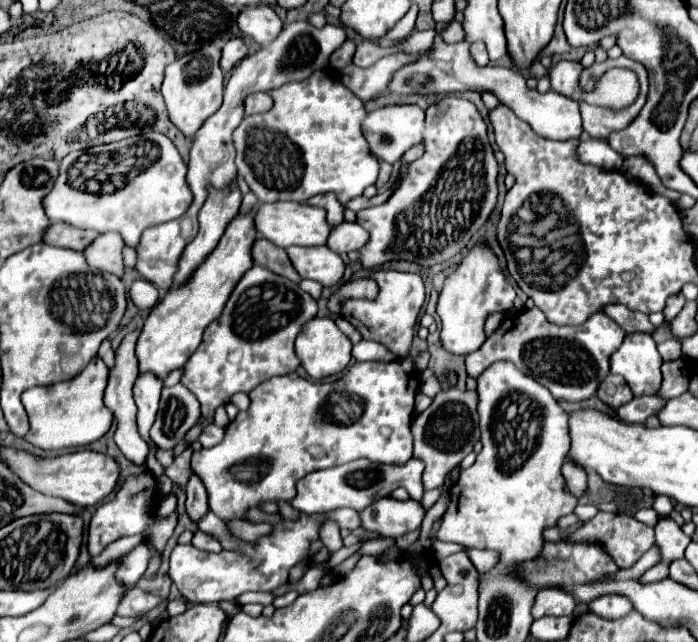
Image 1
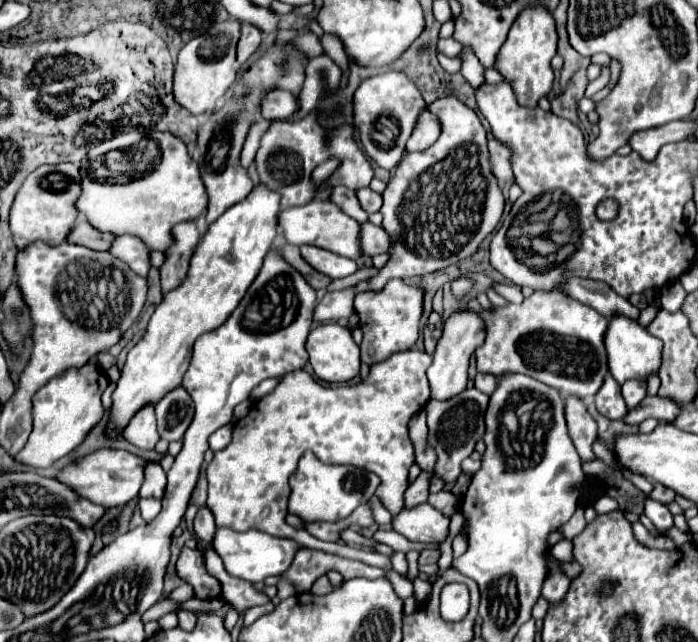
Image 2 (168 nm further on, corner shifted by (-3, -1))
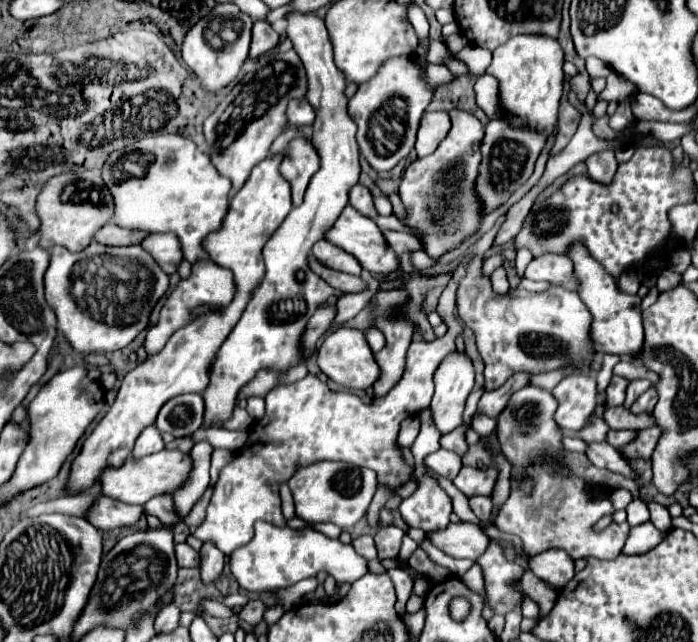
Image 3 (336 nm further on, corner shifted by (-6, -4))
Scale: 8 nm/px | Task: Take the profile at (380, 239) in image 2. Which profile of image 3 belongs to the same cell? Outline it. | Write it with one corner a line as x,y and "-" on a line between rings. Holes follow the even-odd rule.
384,231
384,239
394,249
396,255
400,255
404,251
416,251
416,249
420,249
420,243
418,243
416,235
406,233
406,231

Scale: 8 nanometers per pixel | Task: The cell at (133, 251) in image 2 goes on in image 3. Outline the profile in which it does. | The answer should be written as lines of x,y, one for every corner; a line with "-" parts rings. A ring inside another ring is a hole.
150,233
150,235
146,235
146,239
140,241
140,247
154,257
154,261
160,265
162,271
166,271
168,275
176,273
178,263
182,259
182,251
178,247
176,235

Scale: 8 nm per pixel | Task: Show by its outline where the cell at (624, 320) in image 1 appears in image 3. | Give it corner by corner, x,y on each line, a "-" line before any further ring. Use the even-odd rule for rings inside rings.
544,255
542,259
530,261
526,267
526,279
530,281
546,281
550,285
564,287
568,291
576,291
576,277
574,277
574,263
572,259
560,255

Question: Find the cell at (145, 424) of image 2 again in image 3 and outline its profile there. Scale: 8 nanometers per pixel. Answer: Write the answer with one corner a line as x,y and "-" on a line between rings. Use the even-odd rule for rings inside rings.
148,425
136,439
134,443
134,451
132,455
134,457
144,457
144,455
150,455
150,453
156,453
156,451
162,451
164,449
164,443
162,443
162,437
160,437
160,431
154,427
154,425

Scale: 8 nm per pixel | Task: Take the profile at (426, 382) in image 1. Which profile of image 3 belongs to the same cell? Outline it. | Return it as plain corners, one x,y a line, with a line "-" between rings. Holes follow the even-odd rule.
452,351
434,373
434,397
430,403
440,433
450,433
462,423
466,399
474,387
474,367
466,353

